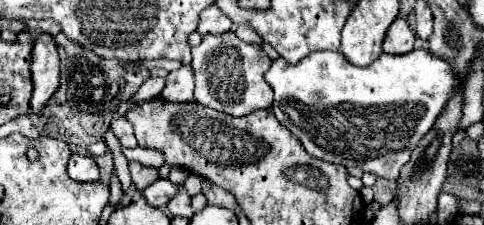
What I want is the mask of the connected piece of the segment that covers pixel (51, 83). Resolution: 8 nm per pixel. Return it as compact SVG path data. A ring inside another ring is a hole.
M38 33L32 53L32 81L34 93L30 99L34 115L42 113L48 99L56 93L60 83L60 57L56 43L48 33Z

